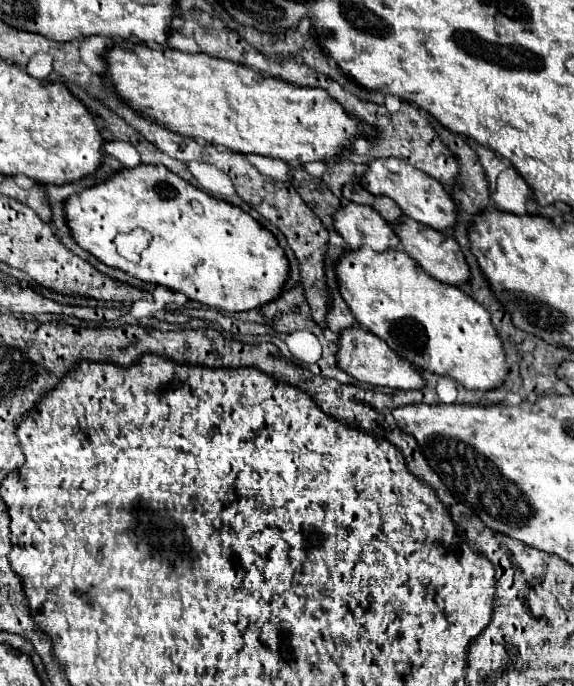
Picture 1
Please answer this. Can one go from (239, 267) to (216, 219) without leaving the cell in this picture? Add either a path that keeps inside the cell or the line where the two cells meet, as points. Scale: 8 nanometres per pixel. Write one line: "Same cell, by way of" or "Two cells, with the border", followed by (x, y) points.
Same cell, by way of (219, 242)

